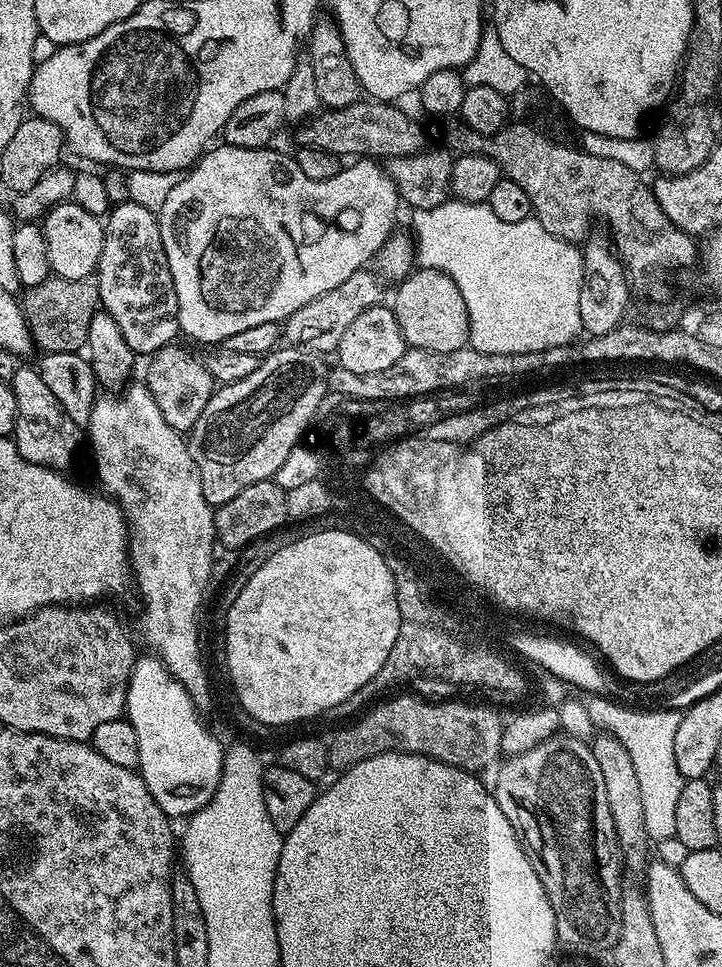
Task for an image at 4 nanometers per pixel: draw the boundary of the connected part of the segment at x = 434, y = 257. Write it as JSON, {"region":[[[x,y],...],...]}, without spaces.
{"region":[[[449,198],[442,206],[434,206],[434,210],[415,210],[412,215],[411,235],[414,237],[414,256],[419,267],[433,268],[444,272],[462,290],[462,302],[466,302],[468,311],[468,344],[486,354],[526,354],[527,352],[545,352],[563,344],[572,344],[576,335],[582,332],[582,314],[578,314],[578,294],[584,288],[584,257],[575,243],[550,234],[540,225],[540,221],[529,218],[522,222],[502,222],[488,203],[465,204],[462,200]]]}

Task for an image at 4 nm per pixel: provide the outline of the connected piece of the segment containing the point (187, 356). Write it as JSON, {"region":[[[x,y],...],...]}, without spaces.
{"region":[[[176,342],[167,344],[150,356],[146,383],[154,402],[158,402],[158,410],[162,410],[162,418],[166,418],[174,430],[184,434],[192,429],[198,418],[202,418],[202,410],[206,410],[206,402],[210,402],[218,385],[208,372],[207,363],[178,345]]]}

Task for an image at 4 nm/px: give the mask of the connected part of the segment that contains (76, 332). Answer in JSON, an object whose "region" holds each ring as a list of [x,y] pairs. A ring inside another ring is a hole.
{"region":[[[51,275],[46,282],[23,293],[22,307],[33,345],[40,348],[41,353],[80,352],[88,342],[90,318],[94,318],[94,314],[101,307],[99,286],[92,276],[67,280]]]}

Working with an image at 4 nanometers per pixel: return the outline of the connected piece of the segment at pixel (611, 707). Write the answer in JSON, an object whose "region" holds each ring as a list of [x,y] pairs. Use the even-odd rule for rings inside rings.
{"region":[[[599,698],[589,699],[586,705],[595,727],[618,738],[630,753],[642,789],[649,841],[675,837],[674,806],[678,806],[678,794],[685,781],[684,776],[678,774],[678,762],[674,762],[674,730],[678,730],[681,713],[676,710],[633,710]]]}

